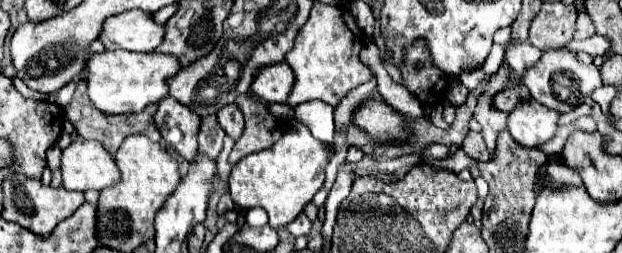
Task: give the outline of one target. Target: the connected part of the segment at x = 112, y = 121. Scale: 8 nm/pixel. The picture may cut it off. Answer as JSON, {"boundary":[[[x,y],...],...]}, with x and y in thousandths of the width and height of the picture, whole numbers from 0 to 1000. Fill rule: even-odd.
{"boundary":[[[127,300],[121,308],[121,324],[124,324],[124,356],[121,356],[121,372],[117,372],[117,395],[114,395],[111,419],[105,427],[105,451],[108,451],[108,466],[114,474],[114,490],[121,498],[124,530],[127,530],[133,553],[156,553],[156,561],[162,561],[178,617],[191,593],[195,561],[198,561],[204,538],[214,538],[214,530],[233,530],[233,538],[236,538],[240,553],[246,553],[246,561],[256,561],[256,553],[259,553],[259,530],[252,522],[252,506],[249,506],[249,490],[246,490],[246,466],[243,466],[246,443],[252,435],[252,411],[240,411],[230,443],[220,443],[220,451],[169,458],[169,451],[162,451],[162,443],[146,411],[146,395],[140,387],[137,340],[130,332],[130,308],[127,308]]]}

